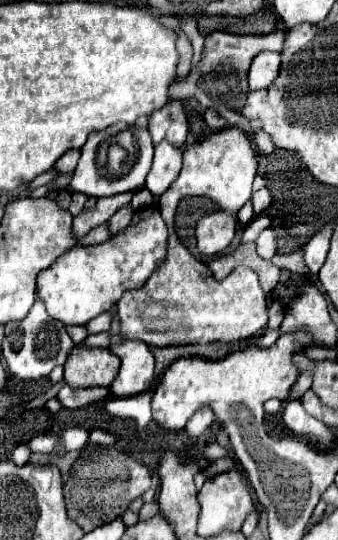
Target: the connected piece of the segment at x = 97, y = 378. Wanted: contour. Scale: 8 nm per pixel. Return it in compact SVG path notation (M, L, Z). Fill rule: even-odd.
M74 346L64 362L64 380L70 386L104 386L116 378L120 358L108 348Z

